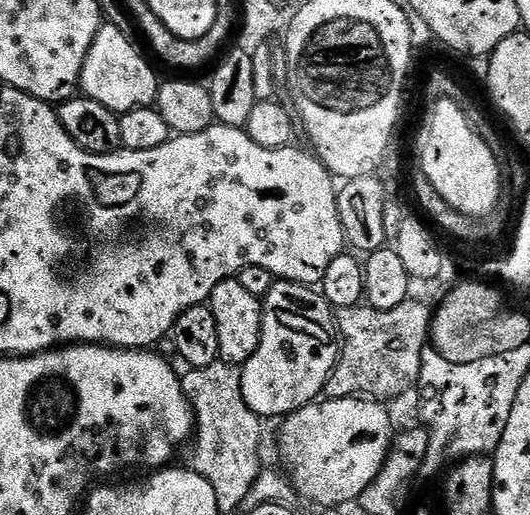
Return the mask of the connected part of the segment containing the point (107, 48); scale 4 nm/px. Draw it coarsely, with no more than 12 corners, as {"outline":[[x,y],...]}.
{"outline":[[111,22],[78,91],[125,113],[158,101],[160,77]]}

